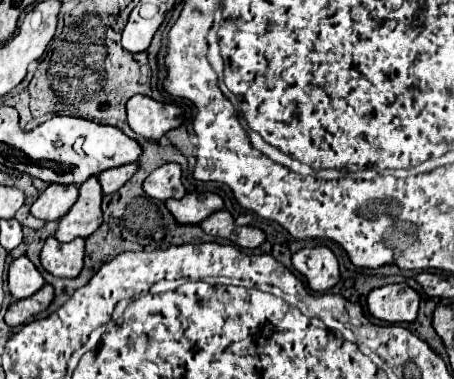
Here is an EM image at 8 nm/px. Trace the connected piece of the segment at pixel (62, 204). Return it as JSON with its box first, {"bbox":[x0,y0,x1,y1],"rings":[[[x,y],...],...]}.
{"bbox":[32,185,78,221],"rings":[[[48,185],[32,203],[32,215],[44,221],[58,221],[78,199],[76,185]]]}

